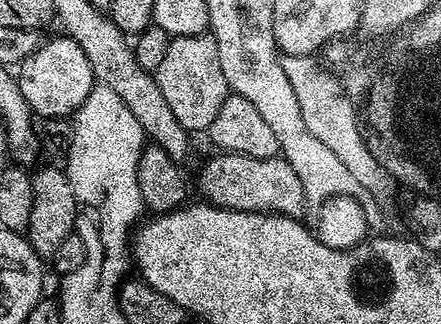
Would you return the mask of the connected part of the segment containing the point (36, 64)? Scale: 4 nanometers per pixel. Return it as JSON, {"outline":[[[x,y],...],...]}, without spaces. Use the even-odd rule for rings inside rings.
{"outline":[[[67,37],[41,42],[40,48],[18,67],[18,82],[22,97],[32,106],[33,112],[44,119],[62,119],[75,115],[77,109],[90,97],[94,76],[86,53]]]}

